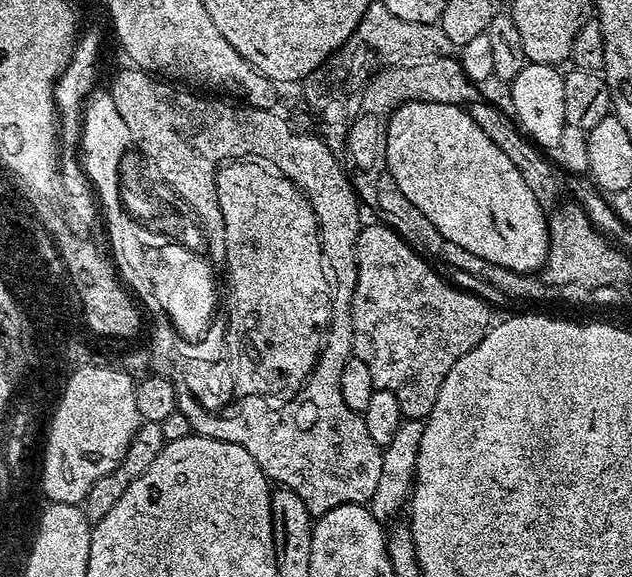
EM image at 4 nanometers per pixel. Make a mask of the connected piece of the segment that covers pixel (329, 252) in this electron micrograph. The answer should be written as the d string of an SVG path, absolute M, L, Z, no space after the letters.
M136 67L128 68L114 79L111 92L119 114L130 128L132 137L141 137L141 133L157 133L157 129L163 129L163 127L204 129L205 133L209 133L208 149L205 149L205 141L202 141L201 157L197 157L197 161L185 161L185 165L181 165L181 169L201 169L201 173L209 173L209 169L218 169L225 160L252 157L264 159L276 172L283 173L287 179L294 181L308 197L317 216L317 226L321 228L321 254L325 257L328 268L331 270L332 280L335 282L335 288L332 290L333 319L328 333L325 334L321 354L317 357L317 366L313 368L313 374L305 380L304 387L288 398L282 404L284 406L281 409L269 407L270 404L266 398L261 396L247 396L238 398L233 406L231 419L229 417L213 419L211 411L203 409L203 401L211 401L211 399L191 399L195 395L191 391L195 385L187 381L183 383L181 379L183 367L175 367L175 365L198 365L200 362L215 365L222 362L225 355L213 353L213 349L219 349L219 347L211 347L210 339L207 339L202 345L193 343L187 345L186 342L175 337L176 329L168 321L155 327L156 330L151 335L151 343L148 342L147 345L151 356L152 372L156 376L167 378L175 387L177 407L190 420L198 436L223 439L224 442L235 443L243 447L259 463L270 482L295 491L299 499L303 499L307 511L312 513L314 518L323 516L335 507L366 504L375 495L375 486L379 484L379 474L383 472L383 459L381 458L382 446L377 445L375 439L371 439L364 416L351 407L347 407L347 399L343 399L341 390L343 367L347 367L349 358L353 356L353 314L351 310L353 296L357 290L357 237L363 228L361 205L357 202L360 201L359 194L353 190L353 184L349 182L349 175L345 172L342 158L330 149L316 132L313 132L314 134L300 133L299 130L292 129L273 109L260 109L244 103L234 103L232 100L222 99L217 95L202 95L200 92L190 91L185 87L176 89L173 86L176 84L160 76Z

